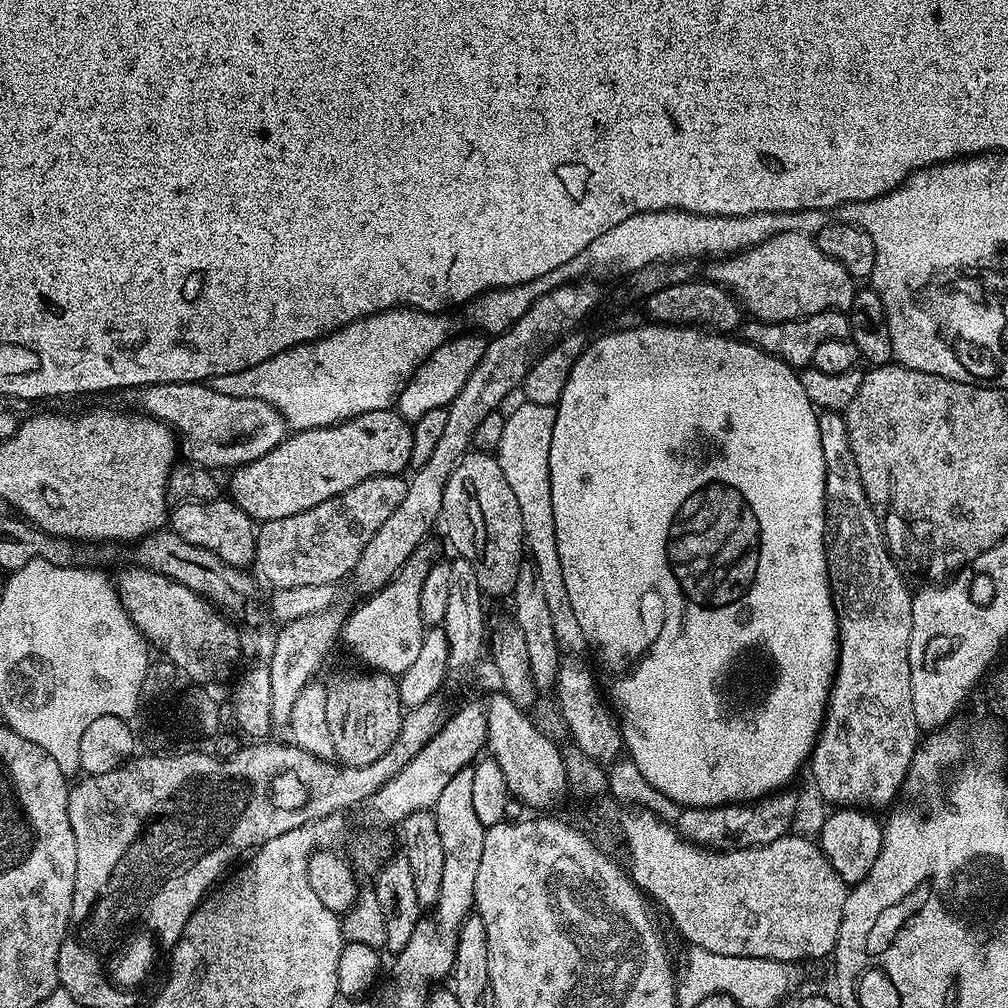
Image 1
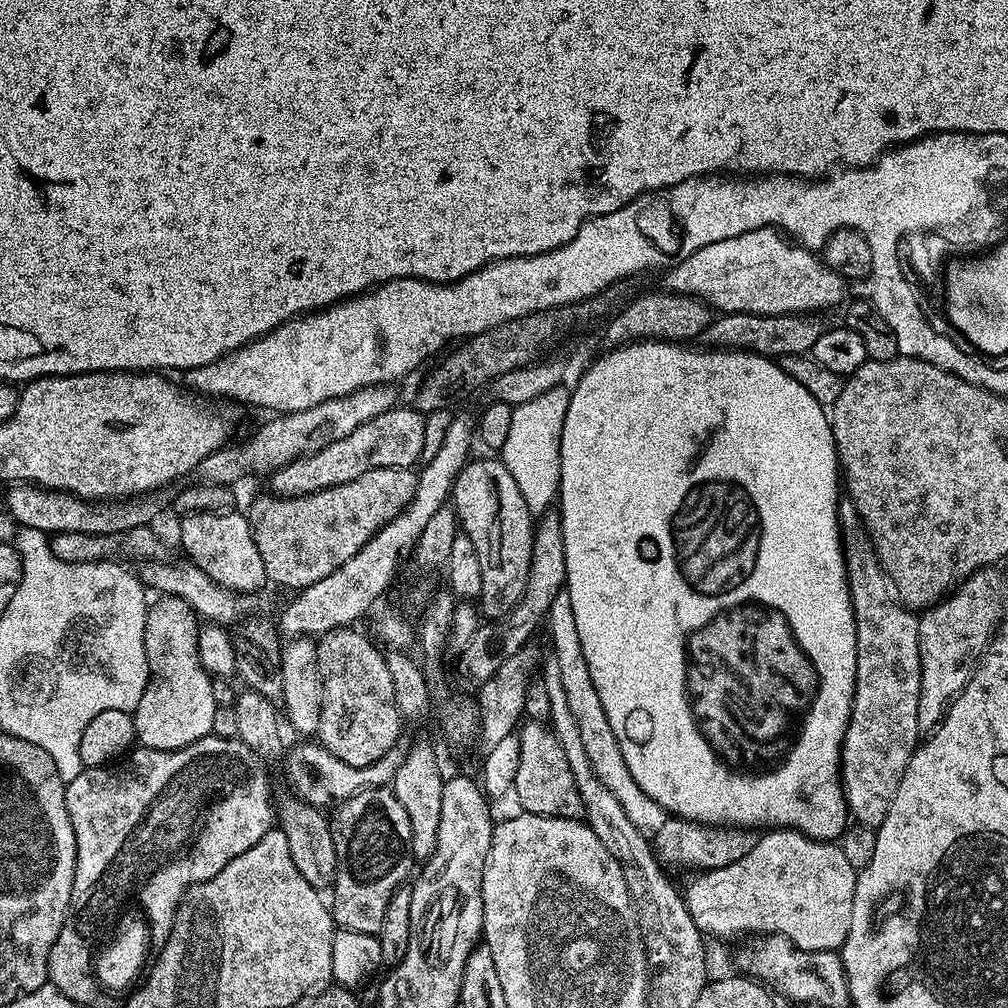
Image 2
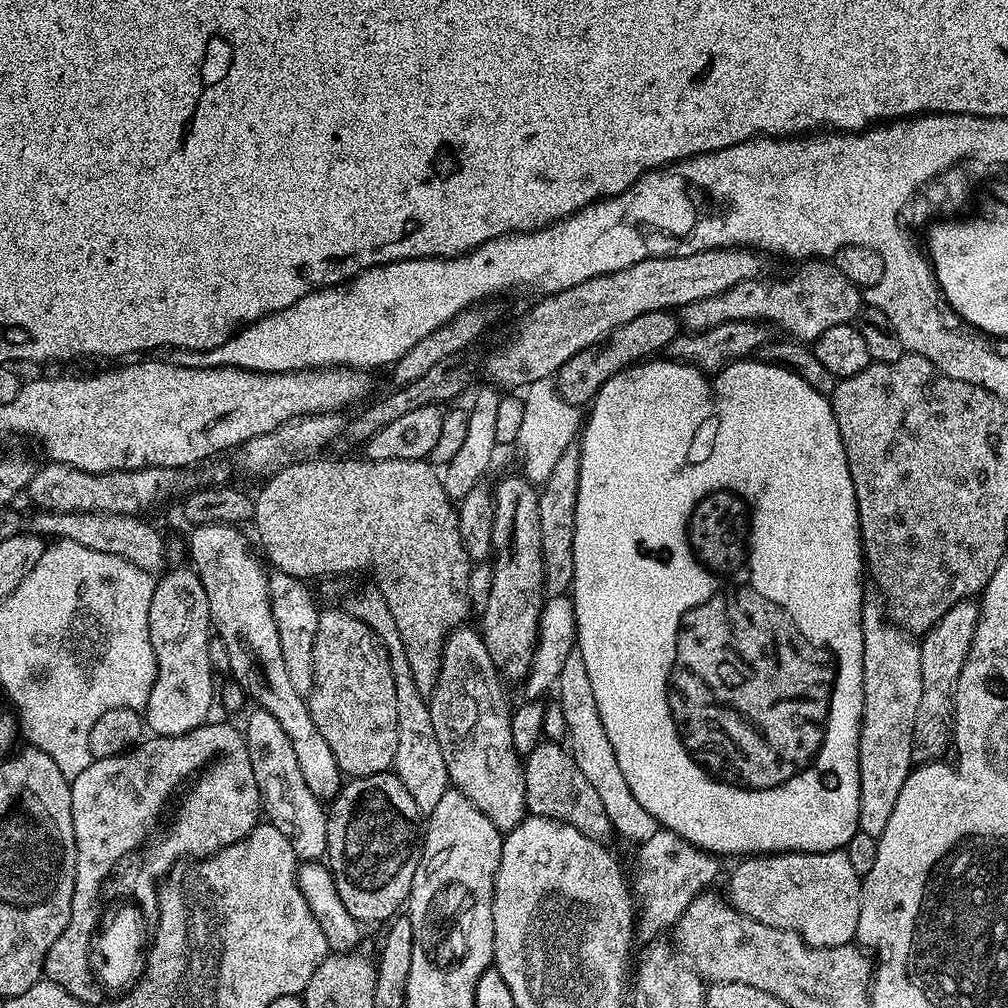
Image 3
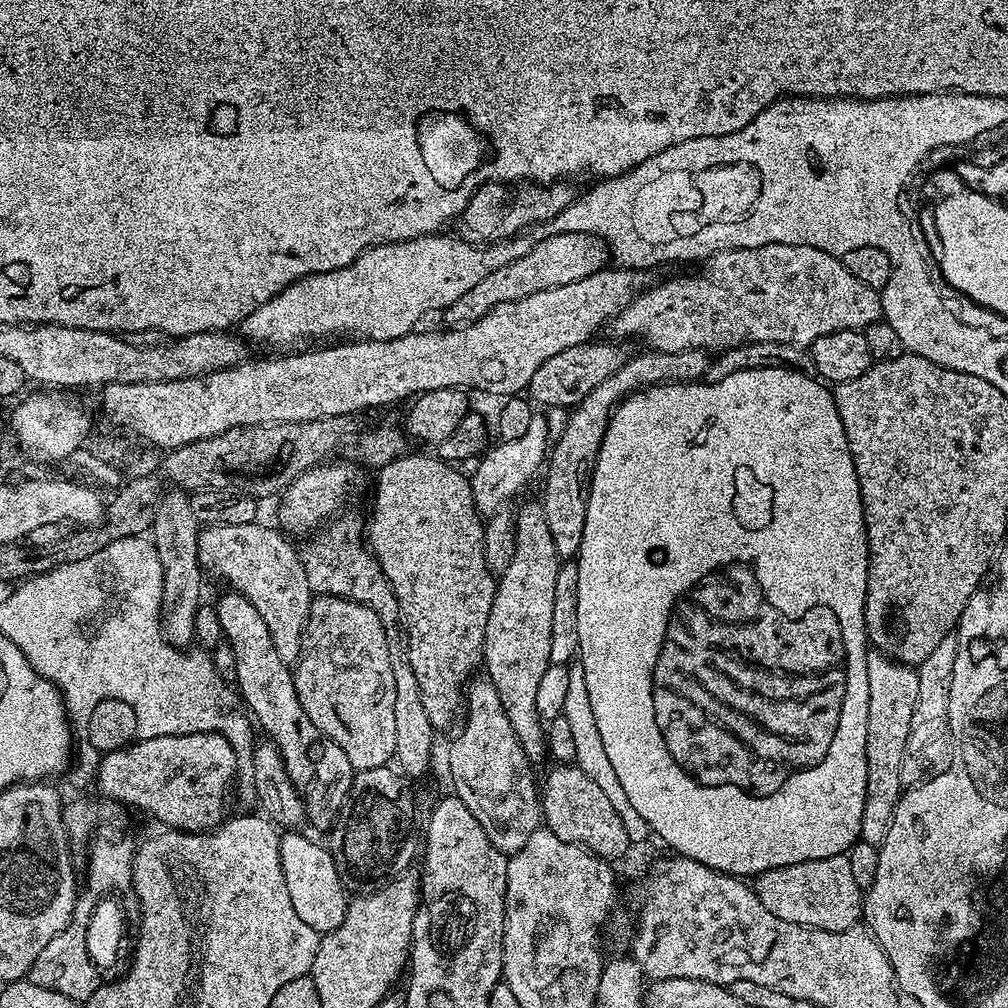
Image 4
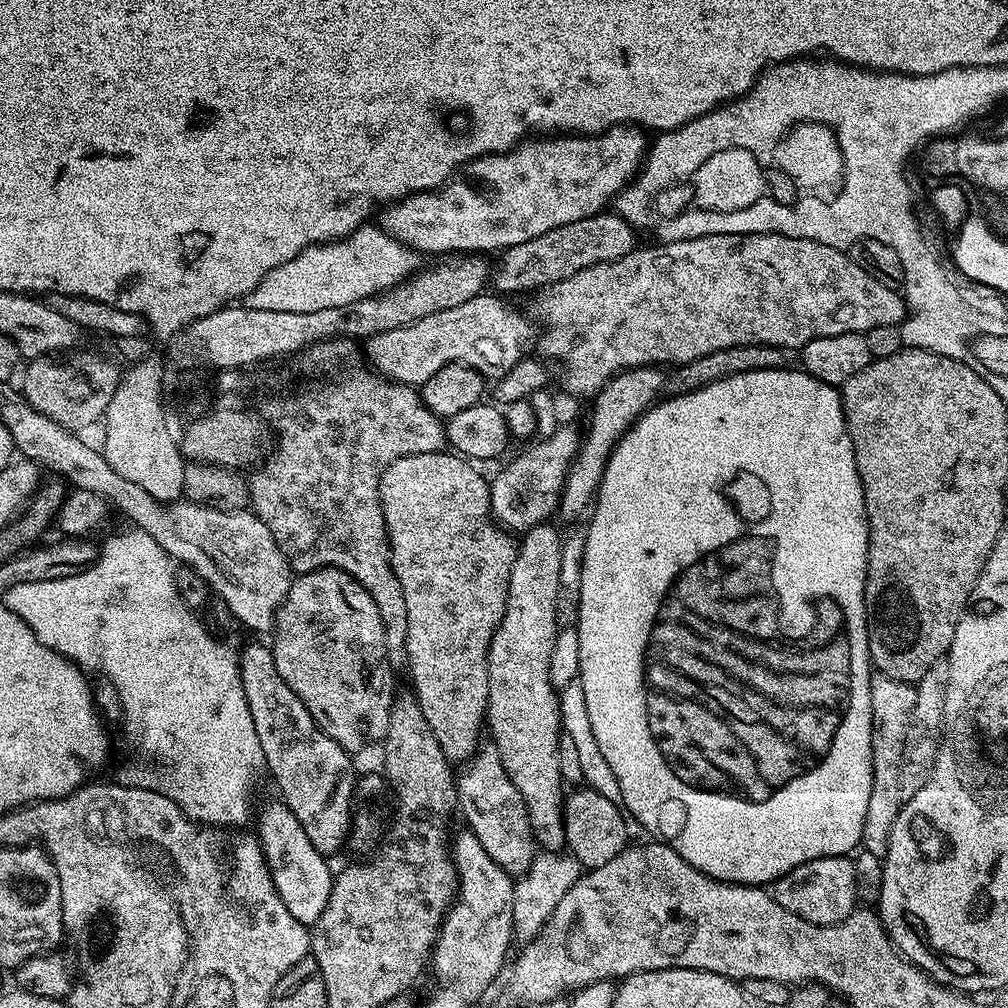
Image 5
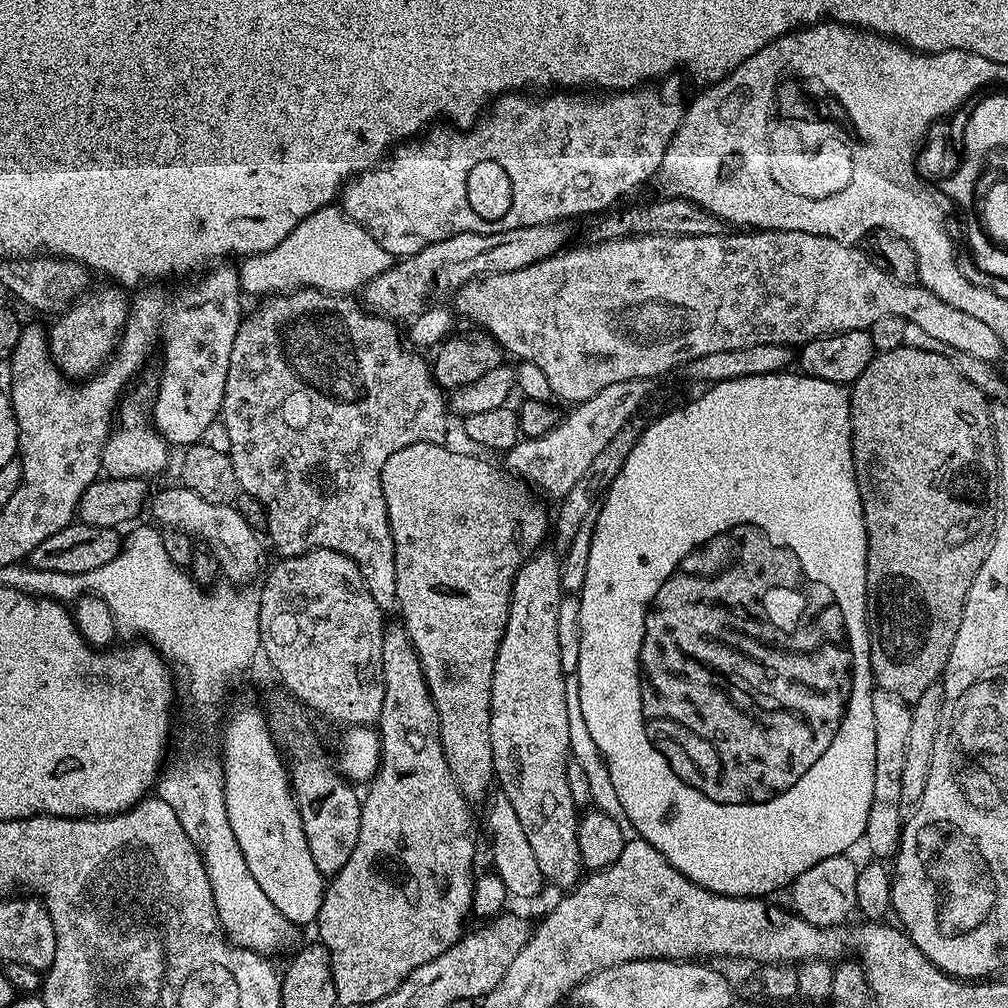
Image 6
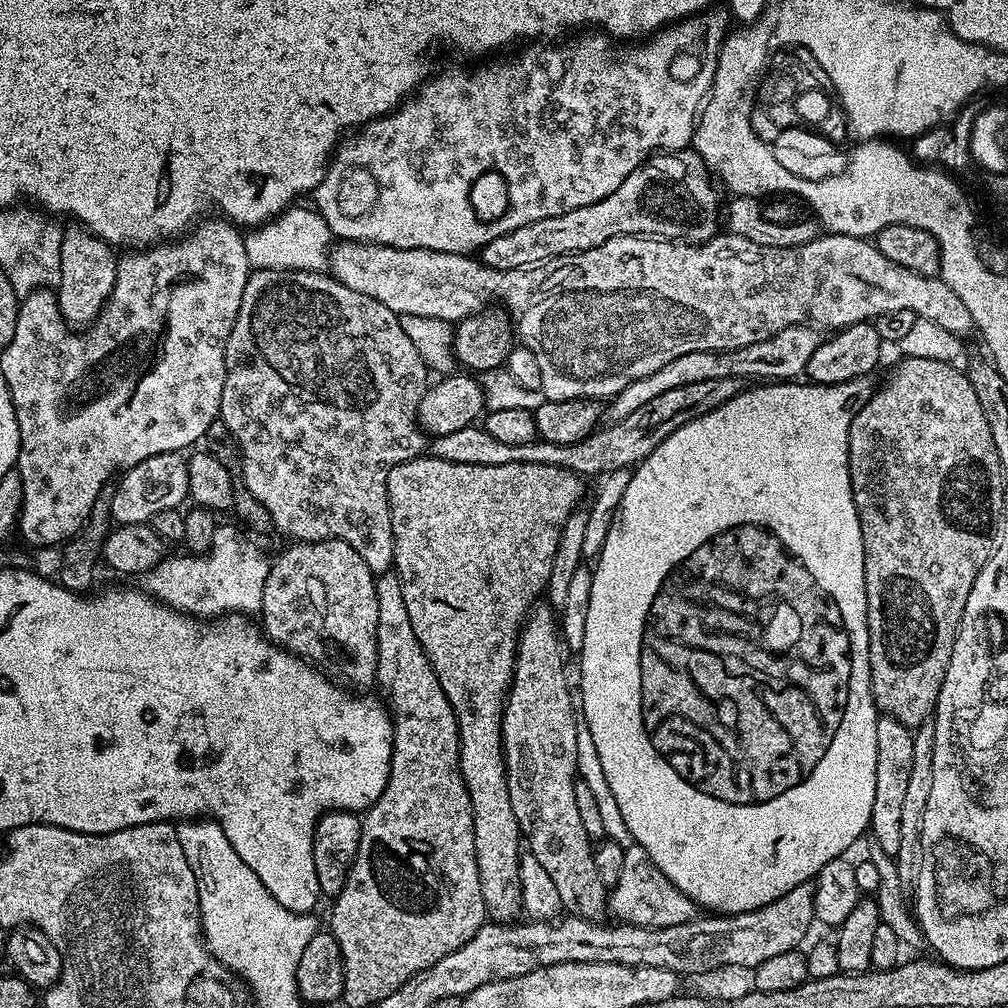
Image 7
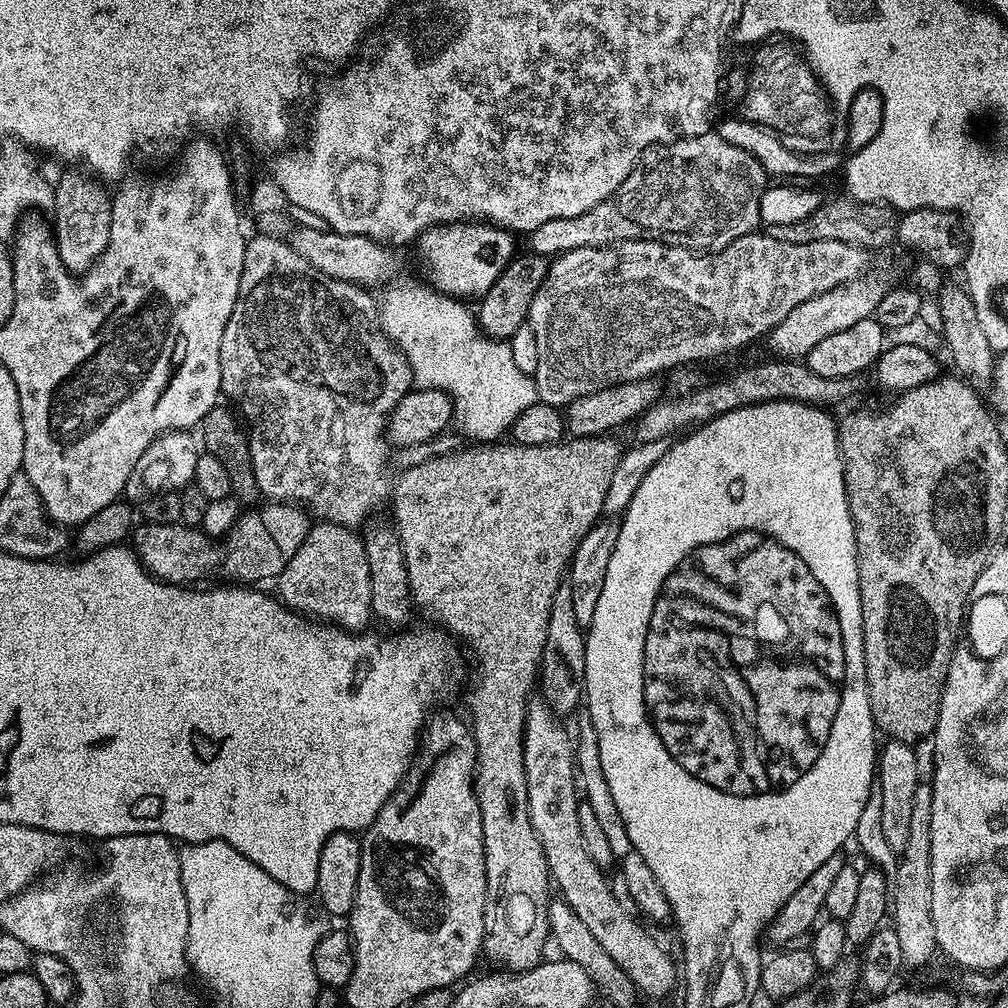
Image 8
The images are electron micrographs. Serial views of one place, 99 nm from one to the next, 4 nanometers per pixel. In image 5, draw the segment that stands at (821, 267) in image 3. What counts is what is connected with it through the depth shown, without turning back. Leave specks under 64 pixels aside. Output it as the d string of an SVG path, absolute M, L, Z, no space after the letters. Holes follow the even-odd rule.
M714 232L701 234L693 240L679 240L673 244L661 243L660 248L644 248L638 246L630 254L618 258L614 262L606 262L580 270L562 282L549 284L547 288L539 289L536 300L536 312L540 315L539 323L542 331L538 336L538 352L549 361L557 360L564 371L564 388L572 396L595 397L597 392L606 386L608 380L614 379L619 372L627 368L650 368L653 366L675 366L691 360L702 358L702 354L714 354L714 350L726 350L730 346L746 346L747 344L765 344L785 350L799 350L806 342L814 338L826 338L830 334L846 334L847 332L869 332L874 326L899 325L900 319L906 316L904 297L897 289L882 286L862 266L850 259L847 251L834 246L822 246L820 240L806 238L790 238L782 234L748 234L743 232Z

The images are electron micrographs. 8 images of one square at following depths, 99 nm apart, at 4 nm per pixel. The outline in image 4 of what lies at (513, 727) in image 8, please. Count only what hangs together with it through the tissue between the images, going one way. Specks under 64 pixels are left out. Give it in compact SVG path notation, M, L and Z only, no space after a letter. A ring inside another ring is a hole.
M405 454L396 460L391 460L379 469L376 480L376 497L372 500L372 517L369 515L366 520L366 543L380 564L380 569L386 574L394 594L398 598L400 615L402 617L402 631L406 637L408 646L408 657L410 666L414 670L414 678L418 678L418 694L422 698L422 706L426 708L426 718L430 718L433 729L448 728L452 724L452 719L457 716L462 708L462 701L465 699L465 688L473 675L475 668L479 669L482 664L482 653L484 650L484 631L486 622L490 618L490 606L494 602L496 593L497 577L487 568L483 558L483 536L481 517L478 515L475 506L472 504L471 486L469 477L460 473L459 467L453 466L449 461L432 456L412 456Z

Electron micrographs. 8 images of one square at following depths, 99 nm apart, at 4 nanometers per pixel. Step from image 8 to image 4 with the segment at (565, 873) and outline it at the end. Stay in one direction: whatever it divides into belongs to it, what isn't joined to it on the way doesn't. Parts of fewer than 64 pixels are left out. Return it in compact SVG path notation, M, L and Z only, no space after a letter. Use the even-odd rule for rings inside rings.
M526 501L521 506L520 513L515 513L514 525L516 549L510 564L498 576L494 602L490 606L490 618L484 631L482 668L483 671L488 671L485 672L487 679L491 680L494 690L500 695L506 718L510 720L518 742L523 745L525 755L529 761L536 762L536 759L540 755L543 757L546 752L546 728L535 709L535 695L538 682L552 664L550 638L554 626L554 582L558 578L562 560L554 550L554 538L550 538L550 530L546 527L543 503Z

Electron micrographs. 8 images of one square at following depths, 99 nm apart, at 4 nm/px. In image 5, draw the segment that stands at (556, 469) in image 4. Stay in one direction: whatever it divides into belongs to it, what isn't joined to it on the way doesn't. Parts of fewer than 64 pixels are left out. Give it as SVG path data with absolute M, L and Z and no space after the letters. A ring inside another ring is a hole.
M653 366L650 368L627 368L625 372L619 374L612 380L602 386L602 390L597 392L591 401L592 413L588 416L588 429L583 429L580 438L580 447L568 467L568 473L565 476L564 489L561 490L560 505L558 516L568 522L580 522L585 519L586 513L593 507L597 492L600 491L600 483L604 477L604 471L608 465L608 459L612 449L620 443L621 436L648 411L649 407L657 403L658 397L664 392L664 382L666 372L663 367Z

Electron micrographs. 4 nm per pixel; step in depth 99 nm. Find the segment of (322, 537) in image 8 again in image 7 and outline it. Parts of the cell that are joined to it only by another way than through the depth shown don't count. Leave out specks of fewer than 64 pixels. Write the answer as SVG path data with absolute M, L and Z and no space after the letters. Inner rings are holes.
M341 540L292 542L277 560L271 561L266 586L262 590L262 606L258 613L262 631L269 640L293 652L301 660L319 666L329 677L352 684L377 683L375 635L378 623L377 577L362 562L362 554Z

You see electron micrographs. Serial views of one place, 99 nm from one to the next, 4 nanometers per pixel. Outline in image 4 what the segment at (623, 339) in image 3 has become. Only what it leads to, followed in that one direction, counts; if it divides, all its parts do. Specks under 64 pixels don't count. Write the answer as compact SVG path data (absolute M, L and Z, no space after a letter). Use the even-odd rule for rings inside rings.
M620 342L624 344L596 343L570 346L570 350L562 350L559 354L554 354L554 358L546 358L546 362L542 362L538 370L534 370L534 376L530 378L526 389L527 395L537 405L544 404L545 409L571 410L578 402L582 402L582 398L586 398L586 394L590 394L590 390L594 390L594 386L598 386L598 382L610 378L610 374L614 374L618 366L626 366L626 362L634 354L634 348L631 348L628 345L631 343L628 342Z

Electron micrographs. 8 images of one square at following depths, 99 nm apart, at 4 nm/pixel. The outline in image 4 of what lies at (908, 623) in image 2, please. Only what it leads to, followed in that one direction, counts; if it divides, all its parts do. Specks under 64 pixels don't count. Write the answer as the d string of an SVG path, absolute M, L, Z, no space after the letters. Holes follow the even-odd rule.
M872 650L866 662L866 678L870 682L870 702L866 722L866 802L862 806L860 839L879 846L886 834L890 834L902 795L902 754L910 734L910 718L914 718L914 706L918 702L918 674L915 667L899 664Z

